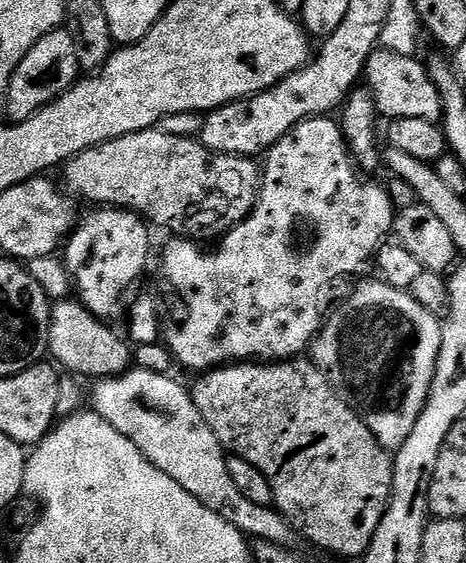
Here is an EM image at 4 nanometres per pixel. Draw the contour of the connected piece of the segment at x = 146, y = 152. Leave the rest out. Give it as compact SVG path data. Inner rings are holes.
M154 127L91 147L65 162L63 172L64 188L74 198L94 201L92 204L97 207L128 209L154 226L170 229L181 239L217 239L234 229L257 206L263 169L254 158L213 153L200 140L171 135L164 128Z

